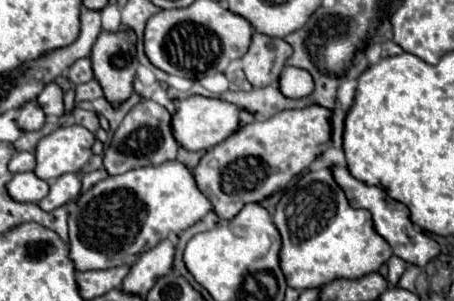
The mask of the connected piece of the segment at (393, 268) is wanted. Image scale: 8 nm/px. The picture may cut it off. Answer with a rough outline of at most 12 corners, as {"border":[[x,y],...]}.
{"border":[[389,259],[389,279],[397,285],[403,275],[405,263],[401,259]]}

